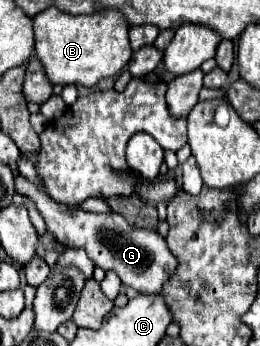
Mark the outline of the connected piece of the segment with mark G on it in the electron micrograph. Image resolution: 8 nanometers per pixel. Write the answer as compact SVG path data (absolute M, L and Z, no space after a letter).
M22 174L16 176L16 192L28 196L36 204L36 210L44 218L46 230L54 236L54 240L68 248L84 248L88 256L96 262L96 266L104 270L114 270L124 286L132 286L142 294L160 294L162 284L176 270L176 258L168 252L168 246L164 244L164 238L160 234L152 230L138 230L116 212L96 214L64 208L64 204L54 202L44 190L40 190Z

